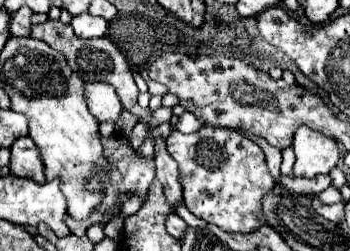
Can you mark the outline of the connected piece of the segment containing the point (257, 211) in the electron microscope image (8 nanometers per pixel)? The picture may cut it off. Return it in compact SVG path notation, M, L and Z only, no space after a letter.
M203 126L193 134L173 130L167 142L169 154L179 164L185 206L199 218L219 226L225 232L255 232L267 224L263 198L273 190L263 150L247 136L229 128Z

